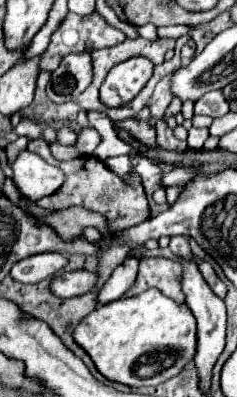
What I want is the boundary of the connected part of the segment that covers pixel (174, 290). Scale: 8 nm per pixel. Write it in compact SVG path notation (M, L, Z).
M162 256L142 258L138 278L134 286L126 292L126 296L136 296L148 288L158 288L168 298L184 302L180 280L182 280L182 264L178 260L170 260Z

